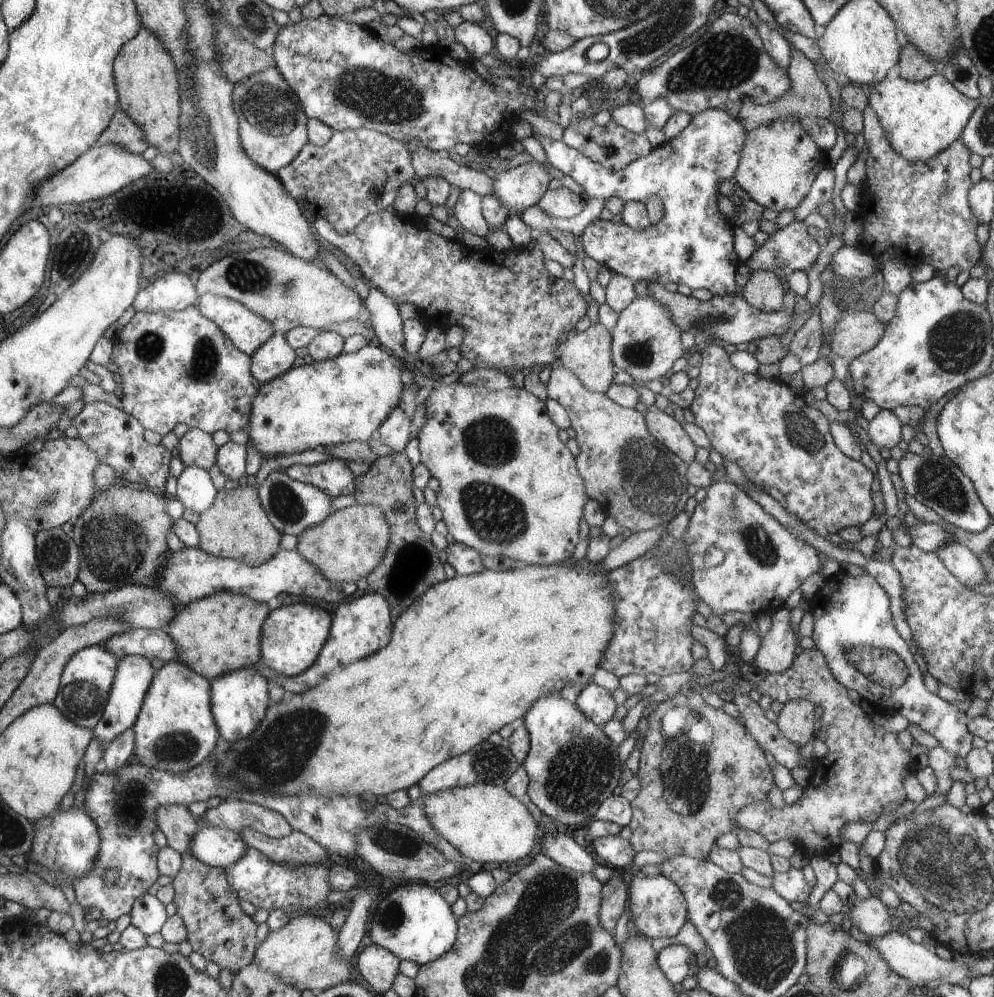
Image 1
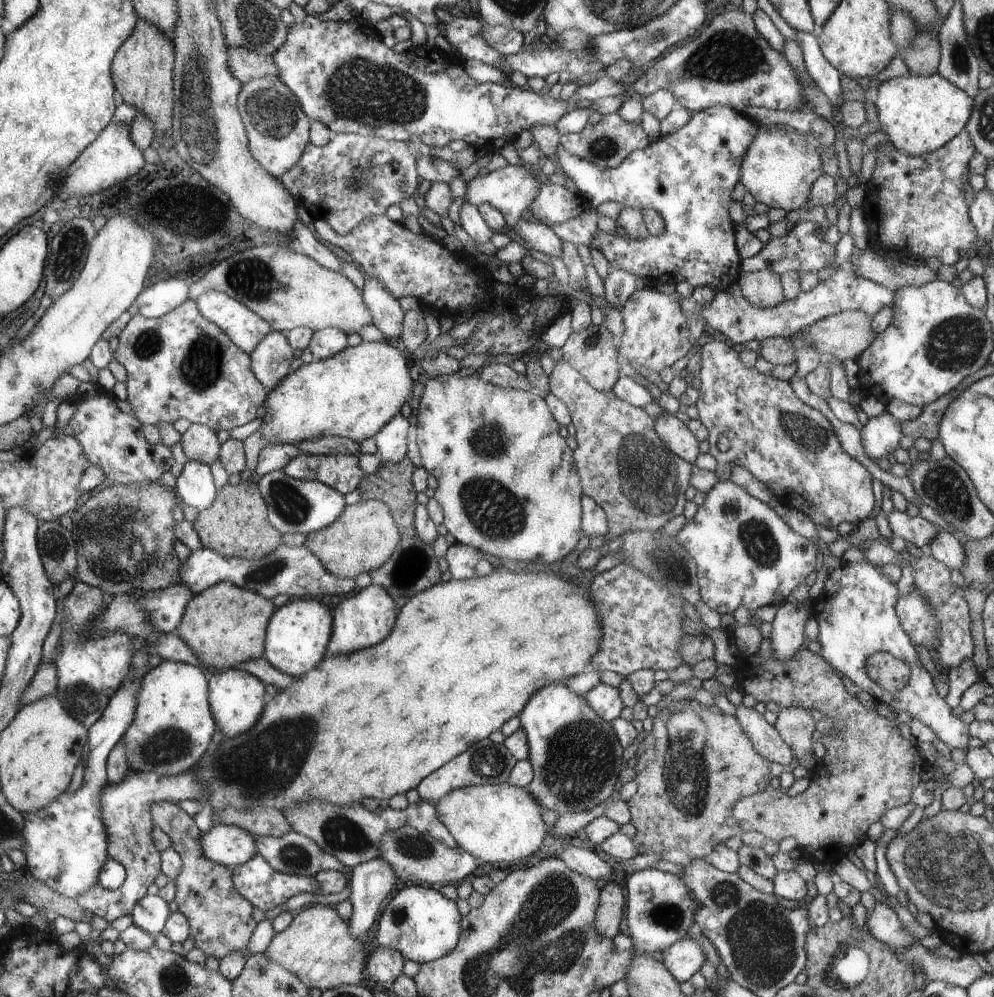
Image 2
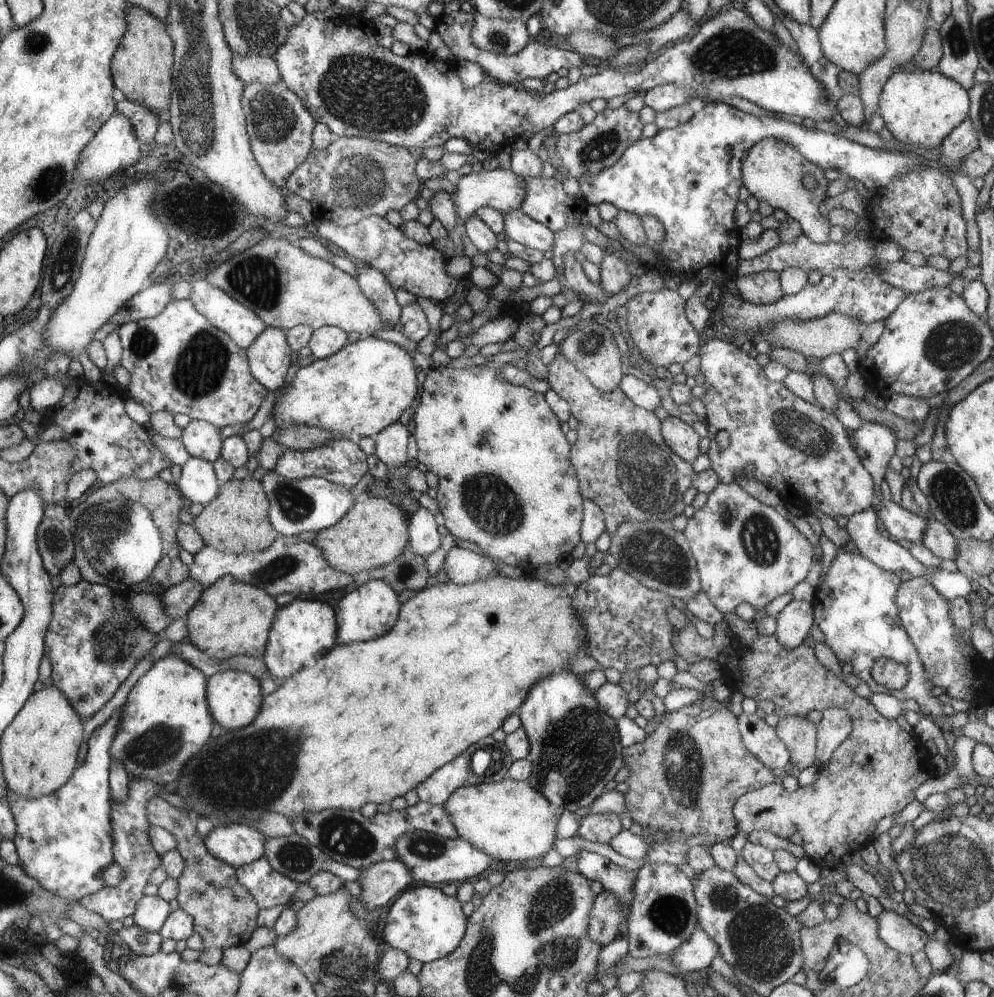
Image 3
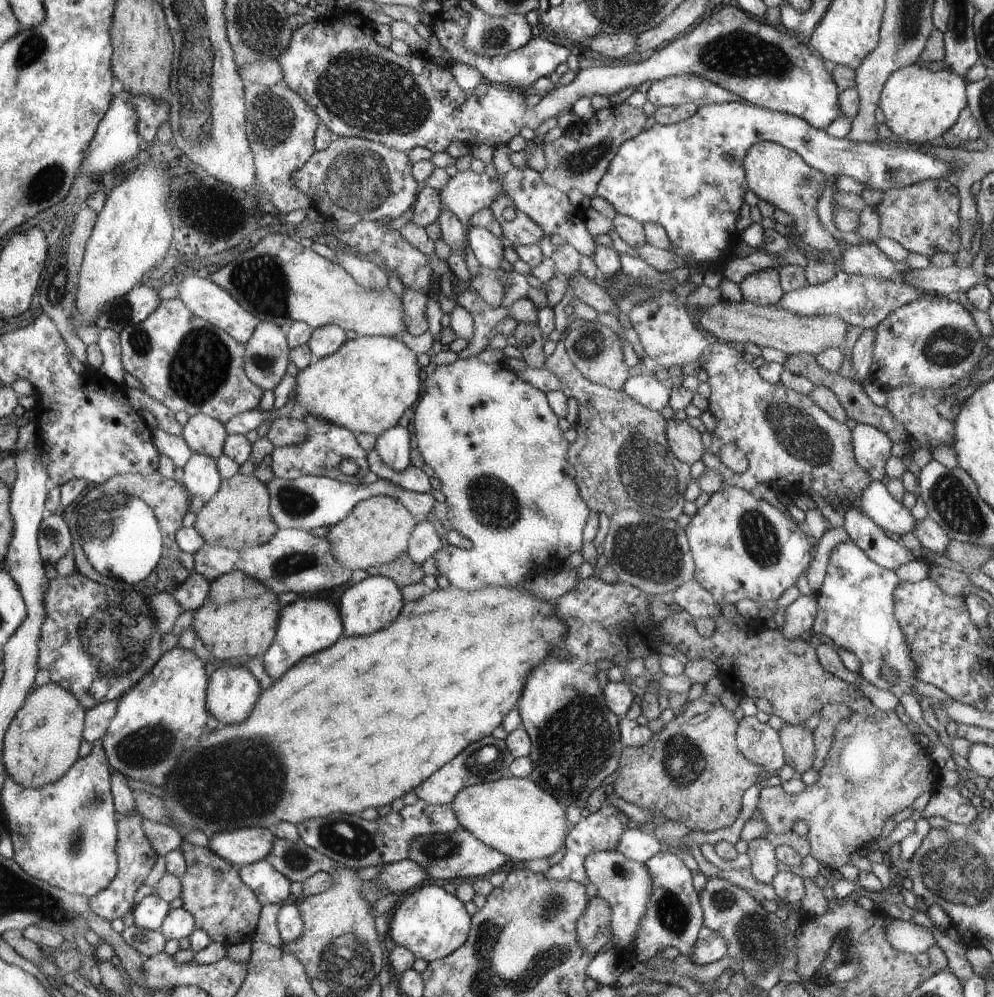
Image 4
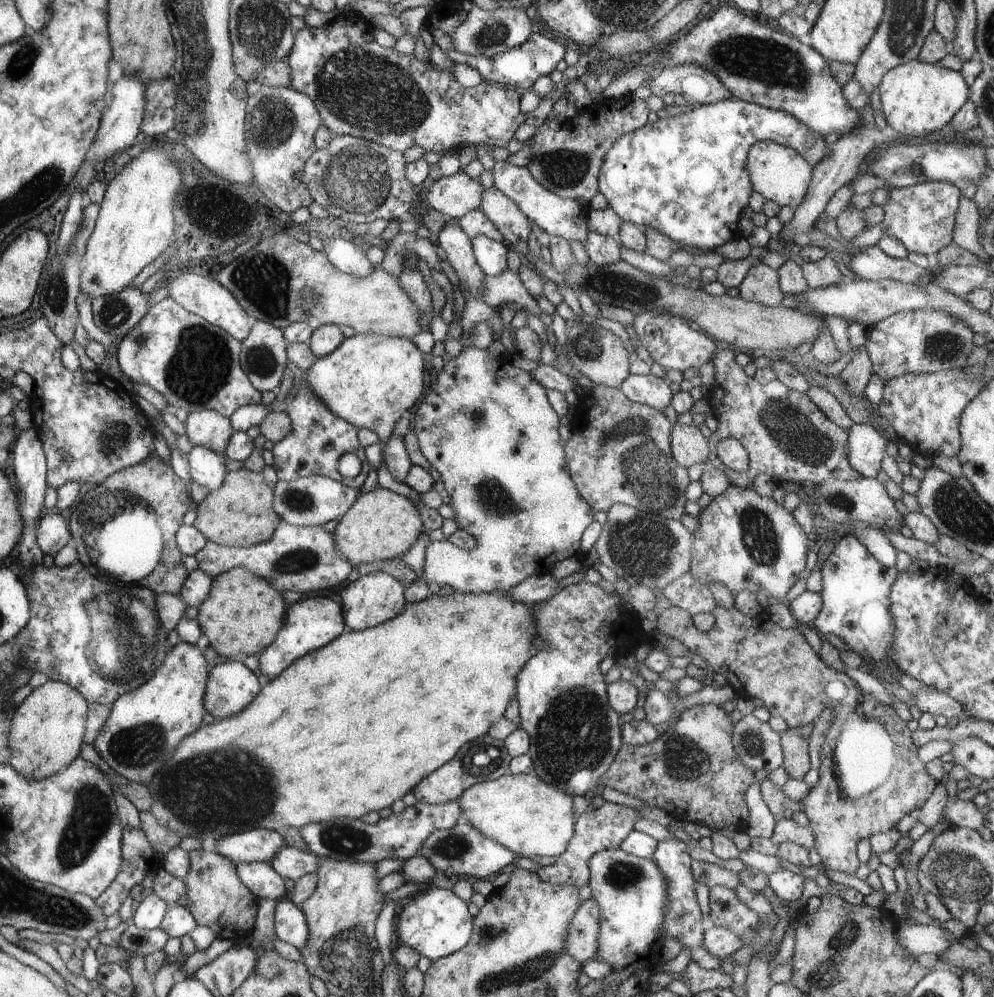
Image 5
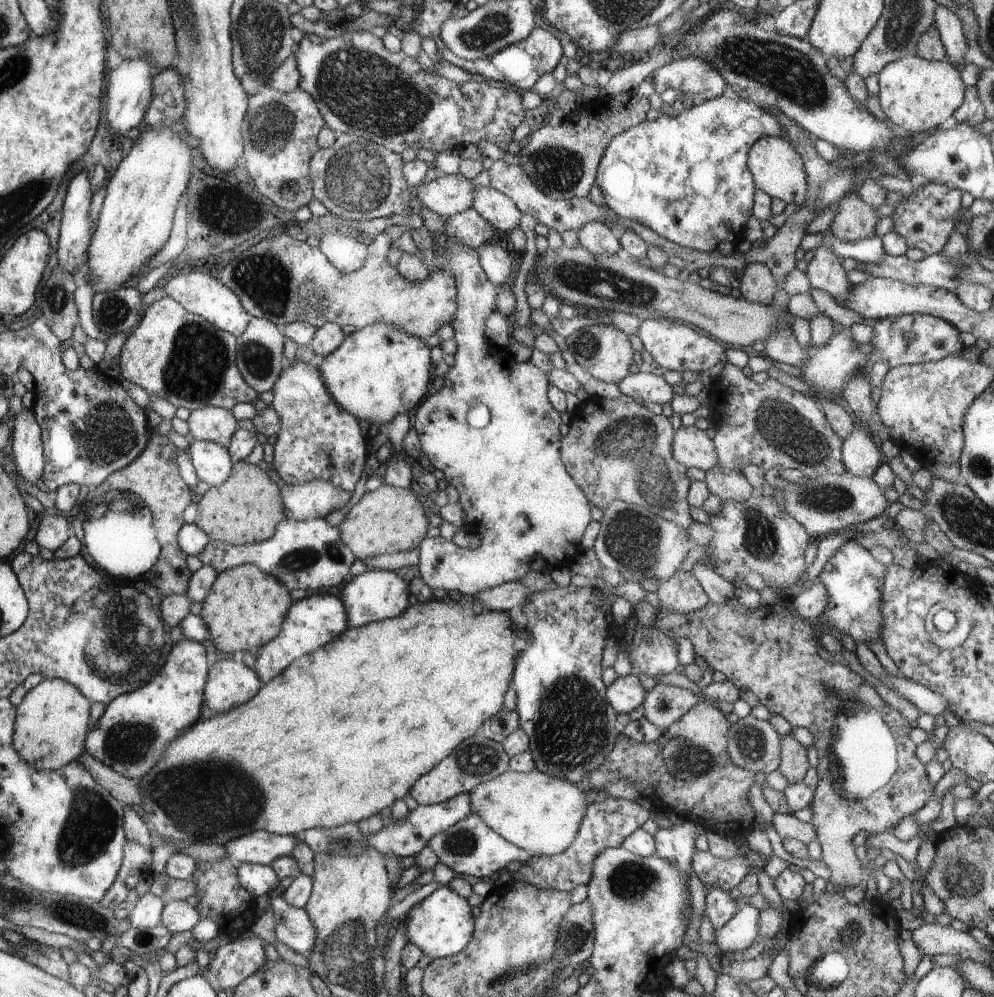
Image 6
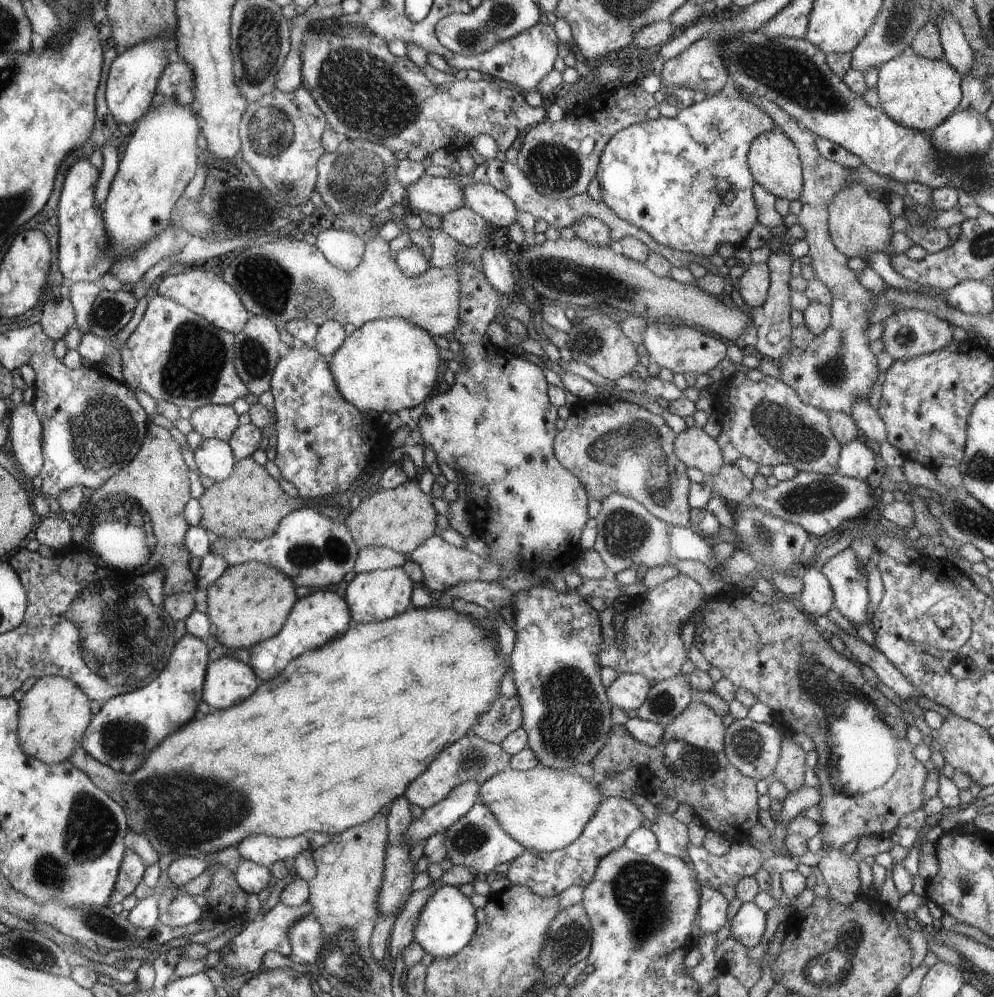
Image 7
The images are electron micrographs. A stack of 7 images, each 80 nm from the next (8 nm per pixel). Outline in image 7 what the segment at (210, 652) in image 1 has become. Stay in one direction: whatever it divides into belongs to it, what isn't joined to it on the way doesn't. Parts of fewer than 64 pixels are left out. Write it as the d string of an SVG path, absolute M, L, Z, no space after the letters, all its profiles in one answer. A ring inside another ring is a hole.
M258 561L226 567L218 580L207 586L206 614L211 620L215 639L237 652L241 648L250 650L251 646L274 637L298 602L294 585L282 571Z

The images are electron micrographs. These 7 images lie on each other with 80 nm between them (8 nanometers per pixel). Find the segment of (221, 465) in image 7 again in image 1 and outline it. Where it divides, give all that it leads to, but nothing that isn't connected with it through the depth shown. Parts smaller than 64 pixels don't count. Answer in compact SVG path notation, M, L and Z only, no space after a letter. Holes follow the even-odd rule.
M191 466L185 467L178 476L177 491L173 498L182 502L185 509L201 513L212 506L217 491L206 469Z

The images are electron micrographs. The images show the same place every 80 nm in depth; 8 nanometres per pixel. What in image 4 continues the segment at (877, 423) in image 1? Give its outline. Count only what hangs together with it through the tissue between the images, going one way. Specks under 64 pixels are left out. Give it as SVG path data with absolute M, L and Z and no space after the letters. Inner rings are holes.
M858 423L851 430L851 437L856 462L868 472L872 481L884 480L885 466L894 444L891 438L883 430L864 423Z

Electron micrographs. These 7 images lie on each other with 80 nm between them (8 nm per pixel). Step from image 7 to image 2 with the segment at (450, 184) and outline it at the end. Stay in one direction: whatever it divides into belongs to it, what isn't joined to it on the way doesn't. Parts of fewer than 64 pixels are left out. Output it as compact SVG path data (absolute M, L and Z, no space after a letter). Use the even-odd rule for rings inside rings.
M510 165L492 171L491 173L480 176L477 175L466 183L466 194L464 200L471 202L473 205L481 205L482 203L493 204L498 210L501 210L506 218L506 232L513 243L513 252L526 253L531 250L529 246L517 235L515 227L517 222L526 215L526 210L534 199L538 196L541 182L536 174L532 171L530 165Z

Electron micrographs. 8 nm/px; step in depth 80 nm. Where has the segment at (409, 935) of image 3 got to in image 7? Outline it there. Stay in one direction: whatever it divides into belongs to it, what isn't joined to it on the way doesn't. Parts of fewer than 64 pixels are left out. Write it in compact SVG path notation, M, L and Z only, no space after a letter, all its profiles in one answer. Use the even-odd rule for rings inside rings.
M453 885L437 888L426 901L422 912L417 918L413 940L416 941L426 953L434 958L451 957L459 953L475 936L476 916L472 902Z

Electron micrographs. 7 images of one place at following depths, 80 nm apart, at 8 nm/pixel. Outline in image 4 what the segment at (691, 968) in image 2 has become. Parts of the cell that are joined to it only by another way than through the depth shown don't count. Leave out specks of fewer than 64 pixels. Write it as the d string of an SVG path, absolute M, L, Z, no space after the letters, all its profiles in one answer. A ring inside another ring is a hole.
M708 927L699 930L697 941L688 957L695 965L707 965L719 961L727 954L727 942Z

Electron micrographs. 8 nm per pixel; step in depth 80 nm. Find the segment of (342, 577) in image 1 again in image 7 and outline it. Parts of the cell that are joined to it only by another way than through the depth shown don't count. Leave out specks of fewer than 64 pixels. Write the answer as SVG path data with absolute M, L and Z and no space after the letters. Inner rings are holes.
M408 480L395 489L378 489L361 500L359 506L345 519L354 536L358 550L366 547L388 547L409 554L424 541L434 536L439 515L433 506L433 495L424 494L414 480Z

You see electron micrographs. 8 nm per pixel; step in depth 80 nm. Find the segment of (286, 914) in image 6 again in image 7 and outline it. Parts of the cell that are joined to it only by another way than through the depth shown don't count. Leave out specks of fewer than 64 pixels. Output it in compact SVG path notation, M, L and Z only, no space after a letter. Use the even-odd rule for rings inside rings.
M312 916L304 917L302 921L295 922L290 930L290 942L293 953L291 958L296 962L309 962L320 960L325 932L320 923Z

